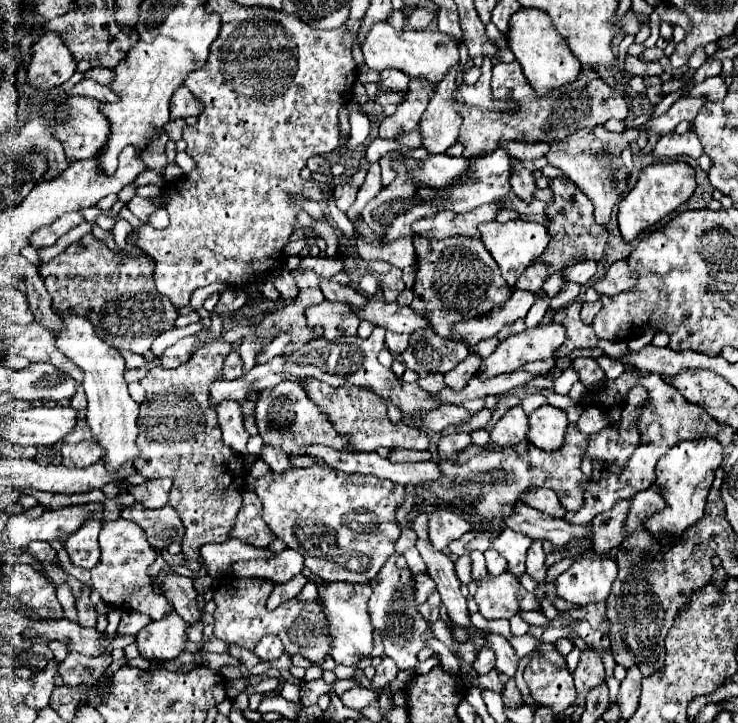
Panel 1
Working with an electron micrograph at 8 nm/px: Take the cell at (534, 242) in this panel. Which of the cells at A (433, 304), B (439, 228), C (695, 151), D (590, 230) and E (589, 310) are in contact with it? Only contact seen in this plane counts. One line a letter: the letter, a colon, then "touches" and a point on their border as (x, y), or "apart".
A: touches (496, 263)
B: touches (482, 224)
C: apart
D: touches (548, 244)
E: apart

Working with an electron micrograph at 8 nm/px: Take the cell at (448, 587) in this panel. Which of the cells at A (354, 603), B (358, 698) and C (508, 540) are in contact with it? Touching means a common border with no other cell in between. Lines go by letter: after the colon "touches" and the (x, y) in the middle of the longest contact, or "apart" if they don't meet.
A: apart
B: apart
C: apart

